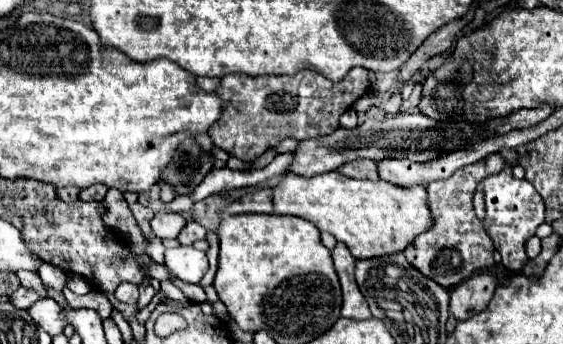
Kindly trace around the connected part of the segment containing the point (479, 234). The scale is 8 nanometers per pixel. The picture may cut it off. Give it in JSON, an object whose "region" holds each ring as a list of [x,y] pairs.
{"region":[[[491,154],[491,160],[469,164],[457,170],[451,178],[431,182],[431,186],[427,186],[427,204],[433,216],[433,226],[407,246],[405,258],[431,280],[439,282],[443,288],[453,288],[477,270],[493,266],[495,246],[483,222],[475,216],[473,194],[479,178],[483,178],[483,174],[495,174],[495,170],[503,168],[503,162],[505,160],[499,154]]]}

